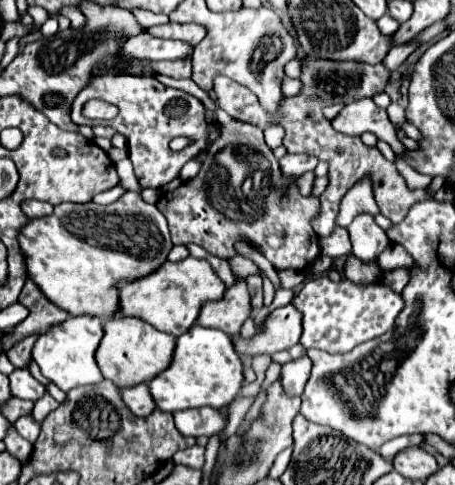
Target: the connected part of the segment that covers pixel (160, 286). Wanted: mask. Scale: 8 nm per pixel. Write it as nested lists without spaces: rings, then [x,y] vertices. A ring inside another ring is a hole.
[[[187,257],[177,263],[167,261],[167,263],[163,263],[163,267],[159,267],[159,271],[153,271],[151,275],[145,275],[143,279],[119,281],[117,291],[119,291],[117,315],[141,317],[147,323],[155,325],[157,329],[177,337],[195,323],[199,309],[205,301],[215,301],[215,299],[223,297],[225,285],[215,275],[215,271],[211,269],[211,265],[205,259]]]

